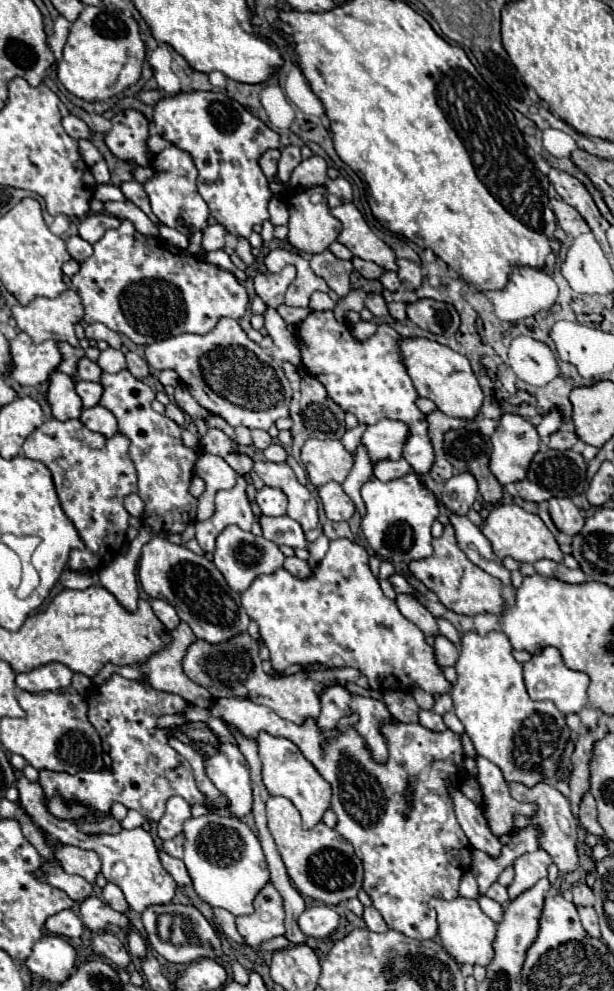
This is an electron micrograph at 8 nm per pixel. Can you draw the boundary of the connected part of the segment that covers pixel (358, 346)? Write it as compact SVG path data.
M332 310L322 312L310 312L306 320L302 320L296 336L302 340L302 364L306 366L308 374L320 380L328 392L328 396L344 410L352 412L358 422L374 424L382 418L390 420L402 420L406 426L410 426L410 438L404 446L404 458L410 462L410 466L420 474L428 474L434 456L432 446L426 436L426 420L424 414L416 406L416 390L412 386L412 380L400 360L400 352L396 346L396 340L400 338L394 328L388 324L380 324L378 332L364 342L358 342L352 338L350 324L336 322Z

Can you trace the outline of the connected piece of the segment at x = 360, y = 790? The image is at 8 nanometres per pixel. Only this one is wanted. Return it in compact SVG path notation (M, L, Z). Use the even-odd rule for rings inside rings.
M220 698L216 702L210 712L224 718L228 726L240 728L244 736L256 738L260 730L266 730L272 736L292 740L302 750L320 776L332 784L332 810L338 816L336 830L354 846L362 860L362 890L372 898L388 928L414 940L436 938L438 920L428 902L430 898L456 898L464 868L468 872L472 864L472 846L458 826L454 802L448 796L450 788L462 786L464 752L460 736L448 728L434 732L422 724L384 722L382 736L386 738L388 758L386 762L374 762L358 734L334 734L326 742L316 718L294 724L248 698ZM450 806L452 818L448 818Z

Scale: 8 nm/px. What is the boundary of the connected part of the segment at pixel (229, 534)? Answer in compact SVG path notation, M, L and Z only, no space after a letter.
M226 526L222 534L216 538L216 550L214 550L214 564L226 578L228 586L236 592L244 592L256 576L270 574L276 568L280 568L284 562L284 554L278 550L278 546L264 536L254 536L252 532L244 532L238 526Z

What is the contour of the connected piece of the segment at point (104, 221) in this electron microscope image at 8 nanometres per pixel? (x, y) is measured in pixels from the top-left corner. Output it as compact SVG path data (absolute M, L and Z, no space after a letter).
M94 214L94 216L86 216L80 226L78 226L78 234L88 240L90 244L98 242L102 238L102 234L108 230L108 228L118 228L120 226L120 220L110 216L110 214Z

